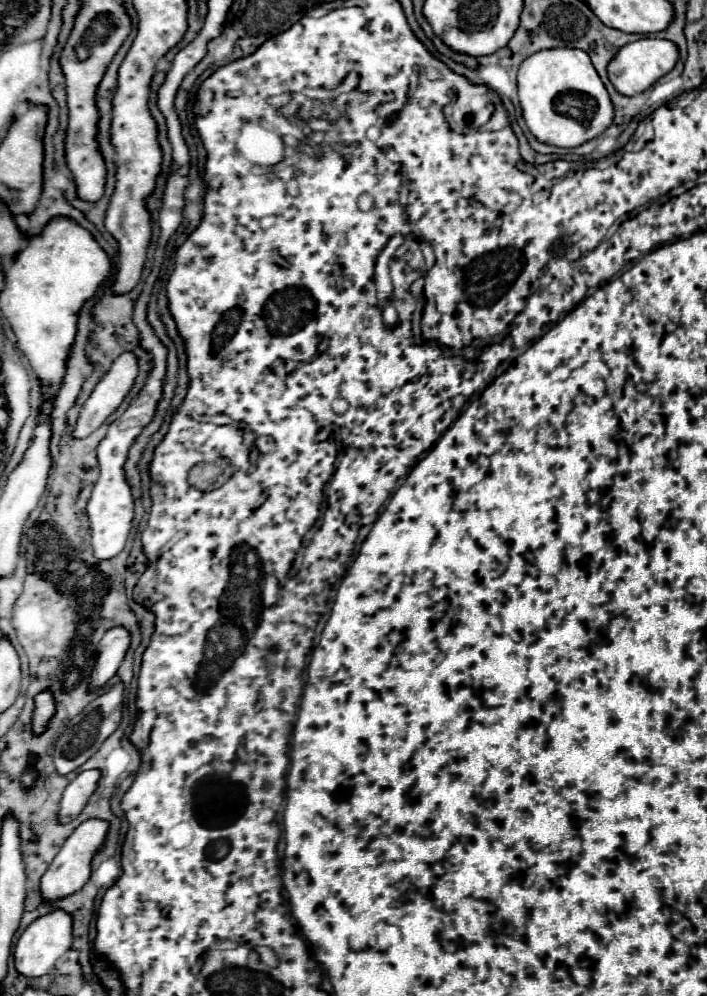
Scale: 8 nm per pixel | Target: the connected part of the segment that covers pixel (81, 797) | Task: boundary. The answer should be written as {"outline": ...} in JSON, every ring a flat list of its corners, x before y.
{"outline":[[85,770,81,772,63,792,61,798,61,808,59,808,59,824,67,824,73,818,77,818,83,810,83,806,87,804,89,796,93,794,93,790,97,788,97,780,99,780,99,770]]}

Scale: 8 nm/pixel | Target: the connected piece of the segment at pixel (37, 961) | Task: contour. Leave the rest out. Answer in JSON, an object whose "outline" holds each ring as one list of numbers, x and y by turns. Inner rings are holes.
{"outline":[[53,910,47,916,37,918,33,924,27,926,27,930,21,934,21,938,15,944,15,968,21,976,25,978,39,978,43,974,49,974,55,966,55,962,65,956,65,952,71,948,73,942,73,932,71,932,71,916,63,910]]}

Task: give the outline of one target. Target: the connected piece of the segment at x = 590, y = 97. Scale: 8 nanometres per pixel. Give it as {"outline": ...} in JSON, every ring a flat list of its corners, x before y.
{"outline":[[553,48,533,54,519,66,517,88,525,124,539,142,573,148,601,136,613,122,609,94,583,50]]}

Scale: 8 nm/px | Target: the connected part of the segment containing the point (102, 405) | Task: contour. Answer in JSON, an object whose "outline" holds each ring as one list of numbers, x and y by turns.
{"outline":[[121,354,97,382,91,396,85,400,71,438,87,438,91,432,95,432,123,402,125,394,135,382,135,376,137,360,133,358,133,354]]}

